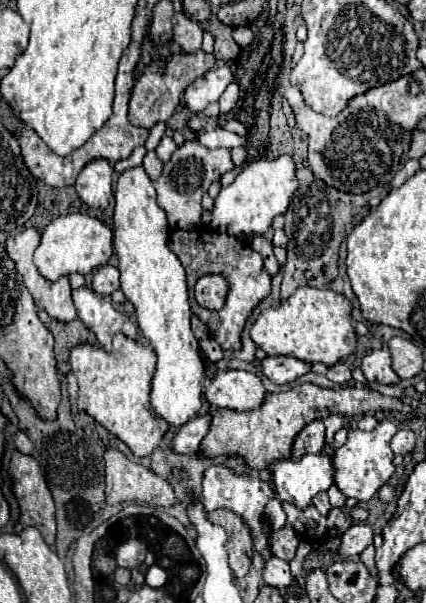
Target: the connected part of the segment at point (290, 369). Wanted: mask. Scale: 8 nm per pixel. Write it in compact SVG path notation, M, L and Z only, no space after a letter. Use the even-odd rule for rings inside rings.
M267 356L257 364L257 368L273 382L273 384L287 384L293 382L295 378L303 376L305 372L311 370L309 364L289 358L289 356Z

